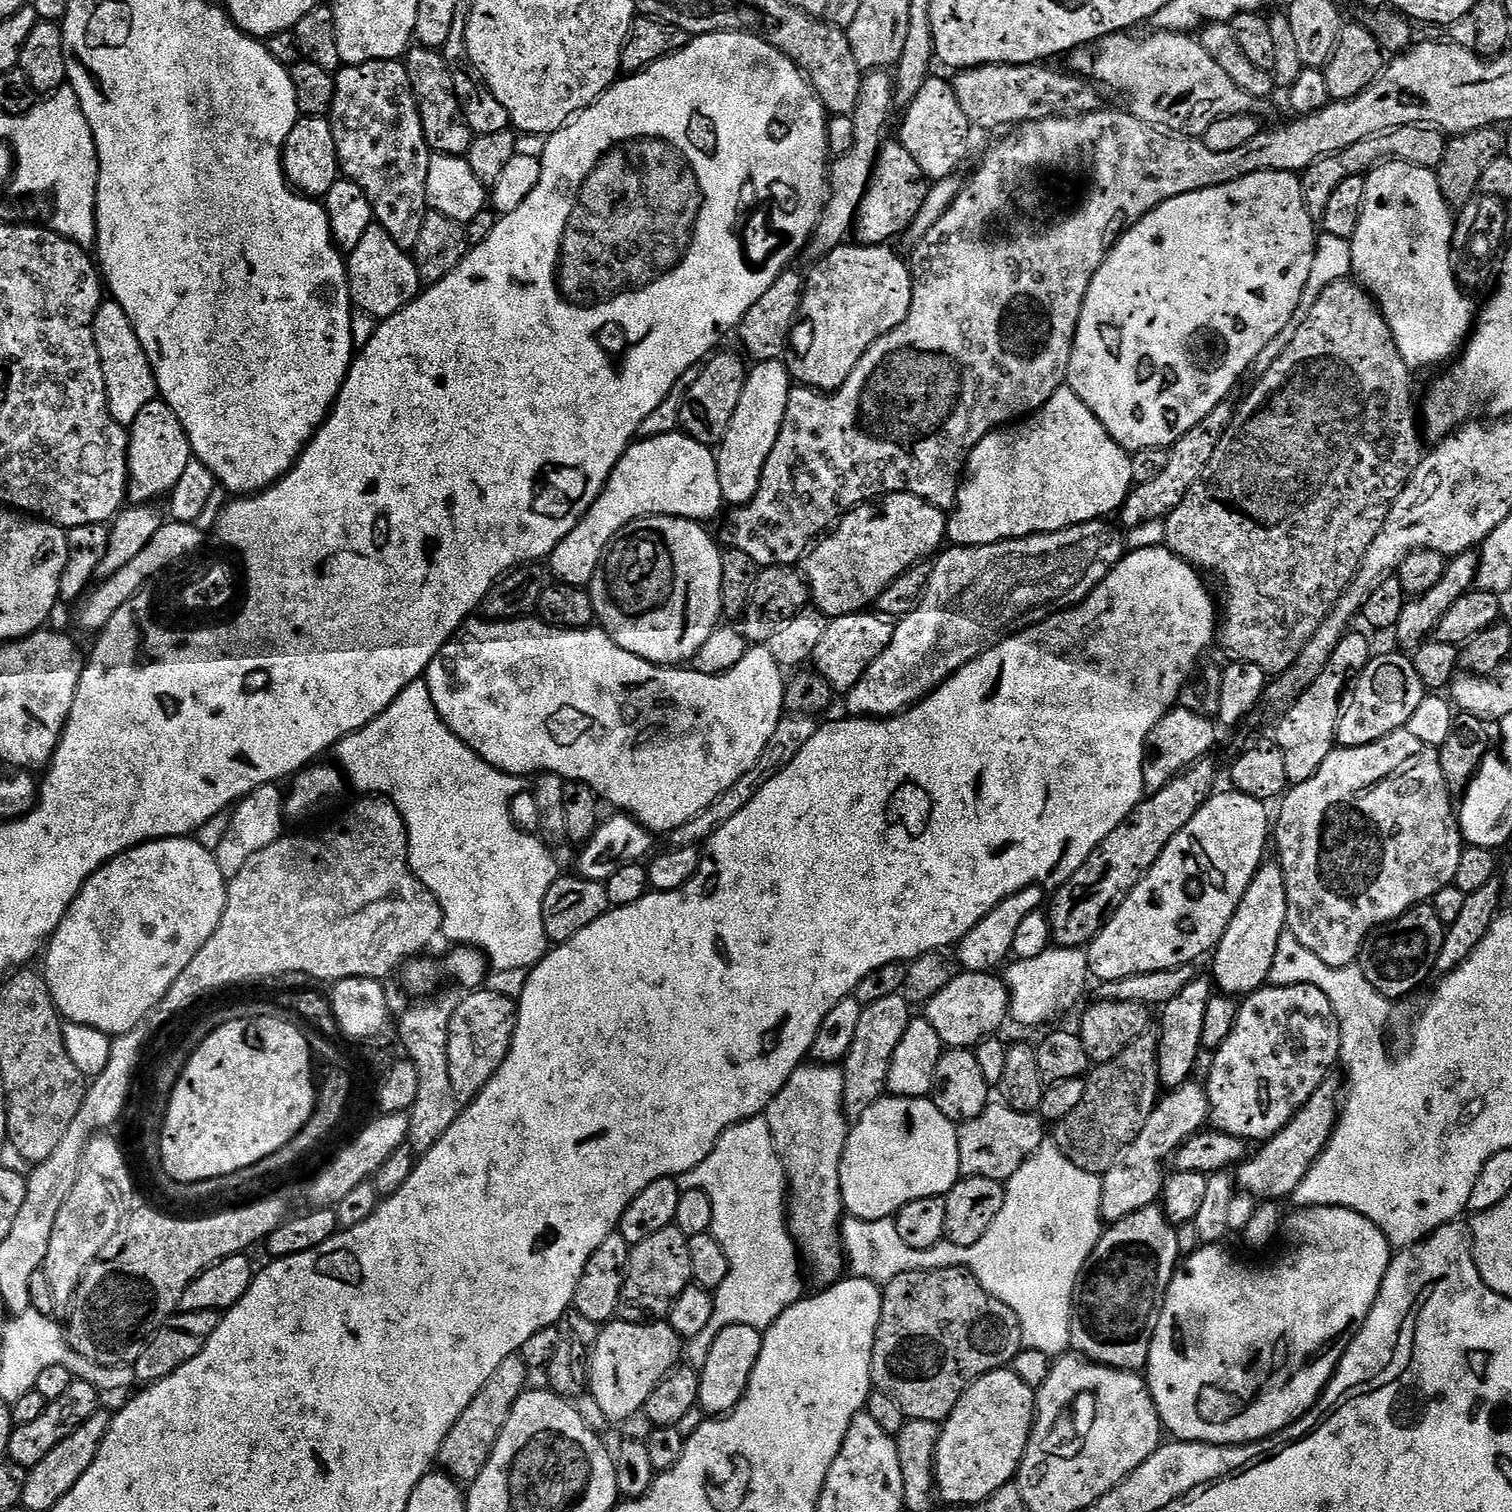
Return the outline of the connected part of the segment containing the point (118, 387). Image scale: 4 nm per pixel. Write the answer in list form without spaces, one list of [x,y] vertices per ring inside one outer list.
[[[114,302],[101,303],[92,323],[94,342],[98,350],[98,358],[102,366],[102,378],[106,382],[106,398],[110,414],[125,426],[131,426],[134,418],[152,400],[157,399],[156,375],[146,358],[146,350],[142,350],[142,342],[138,342],[138,334],[134,334],[134,326],[130,326],[130,318],[126,318],[126,310]]]

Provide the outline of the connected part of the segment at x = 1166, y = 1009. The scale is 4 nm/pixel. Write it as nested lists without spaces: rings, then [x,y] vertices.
[[[1197,975],[1196,979],[1186,982],[1186,986],[1170,1002],[1162,1006],[1158,1027],[1158,1074],[1160,1087],[1171,1090],[1193,1079],[1196,1063],[1202,1055],[1202,1025],[1206,1006],[1214,994],[1214,984],[1207,975]]]

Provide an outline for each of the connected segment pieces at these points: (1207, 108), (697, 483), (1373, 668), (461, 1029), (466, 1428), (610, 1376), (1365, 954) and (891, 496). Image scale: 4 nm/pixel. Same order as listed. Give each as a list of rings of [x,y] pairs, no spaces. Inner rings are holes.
[[[1153,31],[1151,35],[1144,36],[1141,40],[1131,40],[1131,35],[1117,34],[1104,37],[1095,47],[1078,48],[1070,56],[1073,66],[1077,68],[1073,69],[1081,77],[1091,78],[1108,92],[1125,92],[1128,95],[1127,111],[1142,122],[1157,125],[1173,134],[1200,138],[1206,130],[1210,130],[1210,126],[1214,126],[1214,122],[1227,116],[1265,118],[1264,116],[1271,114],[1273,101],[1259,100],[1246,94],[1246,90],[1242,90],[1242,86],[1237,86],[1234,78],[1230,78],[1230,74],[1226,74],[1226,70],[1222,70],[1222,66],[1218,66],[1218,62],[1214,62],[1210,54],[1206,54],[1195,35],[1157,31]]]
[[[680,430],[667,432],[661,436],[640,438],[629,444],[622,459],[616,464],[610,478],[604,484],[598,499],[580,520],[579,525],[555,547],[548,557],[548,563],[552,568],[552,578],[557,583],[573,585],[576,588],[589,587],[609,545],[622,529],[634,523],[635,520],[644,520],[648,516],[676,516],[680,520],[697,522],[709,522],[708,520],[714,519],[726,508],[721,483],[718,482],[716,457],[717,453],[709,445],[684,435]]]
[[[1395,651],[1373,655],[1372,661],[1351,685],[1338,718],[1336,742],[1339,747],[1370,746],[1390,734],[1407,729],[1410,717],[1426,695],[1426,689],[1422,678],[1418,678],[1418,670],[1414,670],[1411,655]]]
[[[472,990],[461,999],[458,1010],[450,1018],[448,1031],[448,1065],[450,1066],[450,1086],[454,1090],[454,1098],[462,1106],[467,1106],[476,1099],[479,1092],[494,1078],[498,1066],[506,1058],[512,1045],[514,1030],[516,1029],[517,1001],[500,992],[484,992],[485,990]]]
[[[517,1354],[506,1358],[506,1362],[502,1362],[498,1370],[494,1370],[490,1382],[486,1382],[486,1386],[478,1390],[474,1402],[470,1402],[470,1406],[462,1410],[462,1418],[458,1418],[450,1434],[446,1434],[438,1457],[439,1467],[453,1480],[471,1482],[478,1478],[478,1474],[482,1474],[498,1442],[498,1434],[502,1434],[502,1426],[506,1426],[506,1418],[510,1418],[510,1410],[514,1410],[514,1402],[518,1402],[520,1395],[529,1387],[528,1376],[530,1370],[522,1357]]]
[[[613,1319],[599,1329],[591,1345],[587,1387],[609,1422],[625,1420],[643,1409],[654,1386],[677,1367],[679,1356],[681,1359],[682,1337],[666,1322]]]
[[[1431,903],[1416,904],[1409,912],[1403,912],[1397,920],[1391,920],[1389,924],[1381,924],[1375,928],[1362,942],[1358,963],[1362,974],[1366,974],[1366,982],[1378,990],[1387,1000],[1399,1002],[1403,996],[1408,996],[1419,984],[1424,984],[1428,980],[1428,975],[1433,975],[1436,959],[1444,945],[1444,934],[1446,926],[1434,914]]]
[[[889,492],[879,504],[877,512],[872,506],[845,511],[835,527],[807,553],[803,561],[811,603],[829,618],[862,612],[875,605],[882,590],[893,584],[907,568],[935,557],[945,547],[948,540],[948,516],[945,509],[936,508],[909,492]]]

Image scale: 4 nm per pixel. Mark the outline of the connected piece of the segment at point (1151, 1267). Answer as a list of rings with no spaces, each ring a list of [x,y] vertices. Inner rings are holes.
[[[1163,1207],[1142,1208],[1105,1227],[1086,1266],[1080,1272],[1072,1295],[1071,1347],[1093,1364],[1117,1368],[1123,1372],[1140,1372],[1147,1369],[1150,1342],[1154,1338],[1160,1312],[1164,1309],[1166,1290],[1181,1259],[1176,1228],[1165,1218]]]

